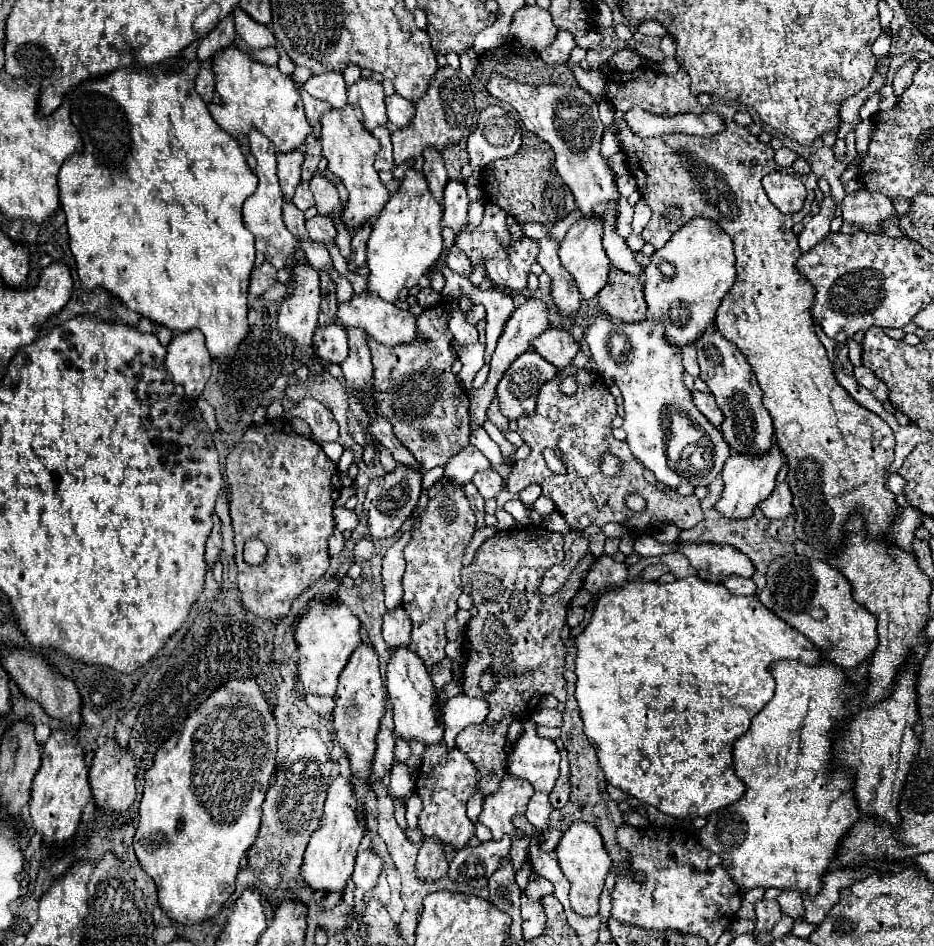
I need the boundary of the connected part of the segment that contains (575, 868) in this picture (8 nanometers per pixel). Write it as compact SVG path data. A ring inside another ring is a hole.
M573 822L565 830L561 842L557 844L555 854L557 854L557 862L559 862L561 872L571 882L569 900L571 900L573 910L579 916L595 916L597 910L599 910L599 894L603 890L607 872L611 868L611 858L609 858L605 846L603 846L603 840L601 840L599 832L587 822Z

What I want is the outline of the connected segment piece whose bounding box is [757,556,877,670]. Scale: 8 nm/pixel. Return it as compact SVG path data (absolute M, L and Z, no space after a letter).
M783 556L775 560L767 570L767 586L757 598L789 626L805 634L815 646L827 650L827 656L845 670L867 662L877 648L875 616L853 600L845 576L821 560L803 556Z

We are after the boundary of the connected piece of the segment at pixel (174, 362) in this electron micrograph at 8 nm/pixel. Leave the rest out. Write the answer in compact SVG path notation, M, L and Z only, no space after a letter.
M199 330L175 334L167 346L165 370L171 372L175 384L185 388L189 398L199 398L213 370L213 358L205 348L203 334Z

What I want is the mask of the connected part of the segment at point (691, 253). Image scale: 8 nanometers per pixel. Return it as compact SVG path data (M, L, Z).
M695 218L685 222L671 240L653 252L645 268L647 314L665 322L665 334L673 344L693 344L713 322L715 312L735 282L735 254L731 238L715 220Z

